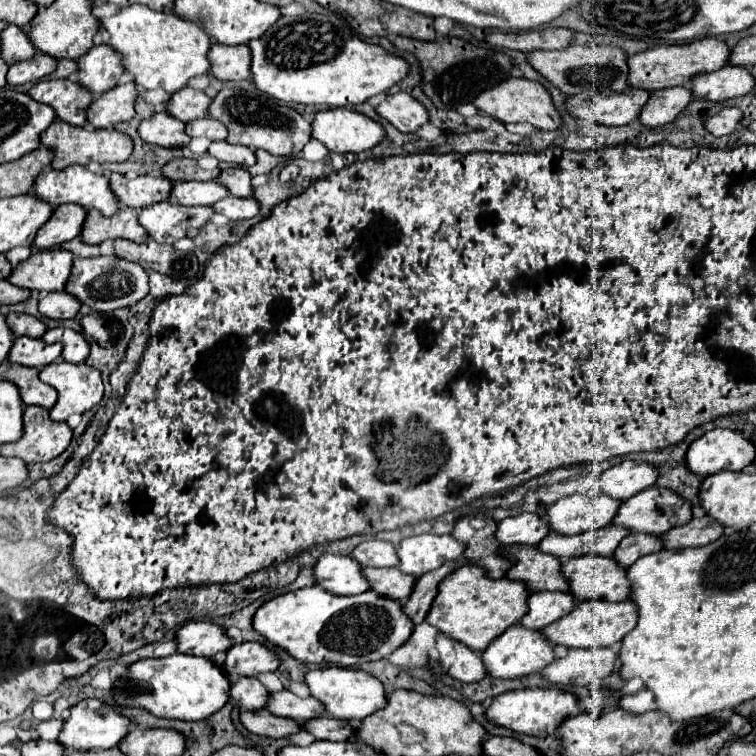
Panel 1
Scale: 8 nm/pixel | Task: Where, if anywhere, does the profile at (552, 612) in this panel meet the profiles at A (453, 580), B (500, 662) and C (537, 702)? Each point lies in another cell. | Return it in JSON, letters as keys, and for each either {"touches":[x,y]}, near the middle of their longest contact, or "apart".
{"A":{"touches":[527,608]},"B":{"touches":[529,627]},"C":"apart"}

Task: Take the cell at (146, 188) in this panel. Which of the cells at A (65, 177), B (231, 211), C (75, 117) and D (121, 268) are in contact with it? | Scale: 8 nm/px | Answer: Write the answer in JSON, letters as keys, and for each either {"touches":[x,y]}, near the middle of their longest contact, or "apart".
{"A":{"touches":[113,192]},"B":"apart","C":"apart","D":"apart"}

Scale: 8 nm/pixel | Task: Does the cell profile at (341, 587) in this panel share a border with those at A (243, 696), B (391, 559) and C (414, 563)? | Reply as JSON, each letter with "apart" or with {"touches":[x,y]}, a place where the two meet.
{"A":"apart","B":{"touches":[357,561]},"C":"apart"}

